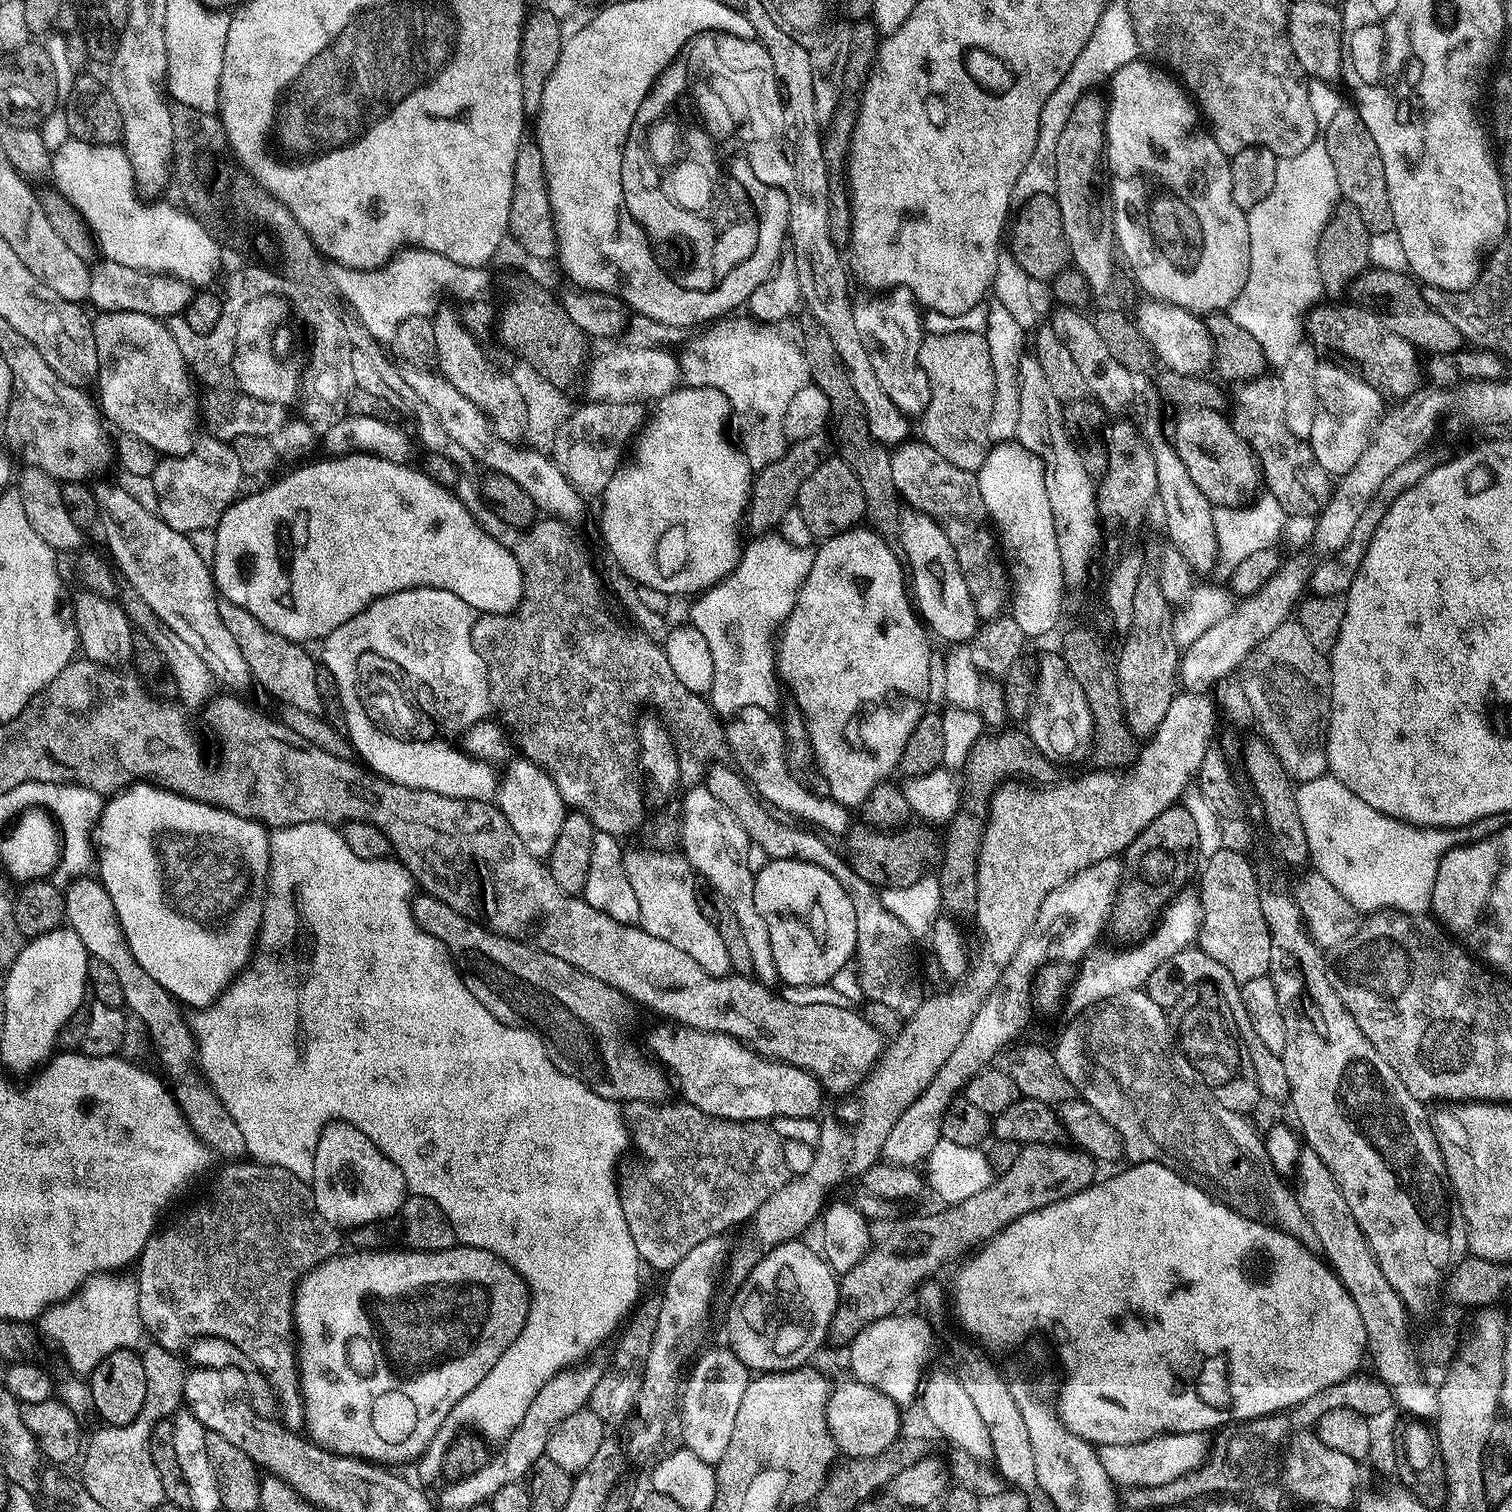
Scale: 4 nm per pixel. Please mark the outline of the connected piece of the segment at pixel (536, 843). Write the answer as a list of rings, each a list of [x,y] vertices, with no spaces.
[[[523,758],[515,759],[509,762],[504,776],[502,772],[499,777],[494,803],[522,842],[522,846],[526,846],[530,854],[547,858],[550,850],[554,850],[558,830],[562,828],[566,805],[558,794],[558,786],[554,786],[554,782],[537,764]]]

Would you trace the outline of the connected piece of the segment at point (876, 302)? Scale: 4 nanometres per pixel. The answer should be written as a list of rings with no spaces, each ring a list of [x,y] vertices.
[[[890,288],[877,291],[872,296],[864,296],[853,303],[854,326],[858,329],[858,338],[870,354],[870,366],[882,382],[882,390],[909,418],[923,417],[930,402],[930,382],[920,365],[920,344],[925,338],[922,323],[922,308],[916,303],[916,295],[908,288]]]

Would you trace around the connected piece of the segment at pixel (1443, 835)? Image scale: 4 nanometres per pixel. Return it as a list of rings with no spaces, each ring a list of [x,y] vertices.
[[[1331,774],[1300,784],[1296,801],[1306,830],[1311,867],[1316,867],[1313,869],[1318,875],[1326,878],[1361,914],[1385,910],[1410,916],[1427,913],[1432,906],[1434,878],[1446,853],[1473,840],[1485,840],[1510,824],[1509,813],[1503,812],[1462,828],[1417,828],[1374,810]]]

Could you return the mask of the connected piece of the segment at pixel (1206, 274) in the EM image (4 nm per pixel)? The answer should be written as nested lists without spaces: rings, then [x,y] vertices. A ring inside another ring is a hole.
[[[1137,58],[1134,62],[1130,62],[1126,66],[1122,66],[1122,70],[1118,70],[1112,75],[1112,79],[1107,81],[1108,88],[1108,106],[1106,102],[1106,111],[1104,113],[1104,148],[1102,151],[1102,160],[1106,165],[1106,188],[1110,193],[1110,207],[1112,209],[1112,229],[1116,235],[1116,248],[1124,255],[1126,263],[1132,267],[1132,276],[1140,283],[1140,288],[1153,300],[1164,300],[1167,304],[1174,306],[1182,306],[1188,312],[1197,314],[1211,314],[1214,312],[1224,312],[1232,303],[1234,298],[1238,298],[1238,294],[1242,294],[1242,286],[1246,286],[1246,274],[1250,274],[1250,226],[1248,225],[1248,213],[1245,209],[1238,206],[1238,202],[1234,202],[1234,194],[1230,190],[1230,166],[1232,161],[1230,157],[1218,146],[1218,142],[1214,142],[1211,131],[1202,123],[1202,117],[1192,99],[1188,95],[1183,84],[1176,79],[1175,76],[1169,74],[1163,67],[1157,66],[1155,63],[1149,62],[1144,58]]]

